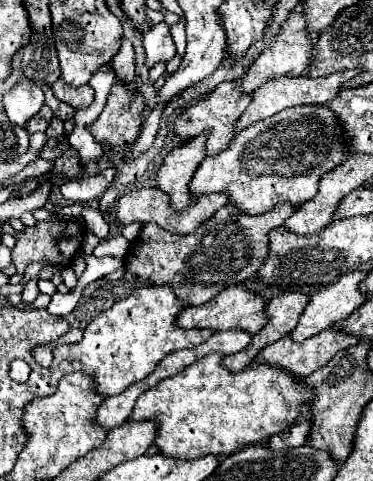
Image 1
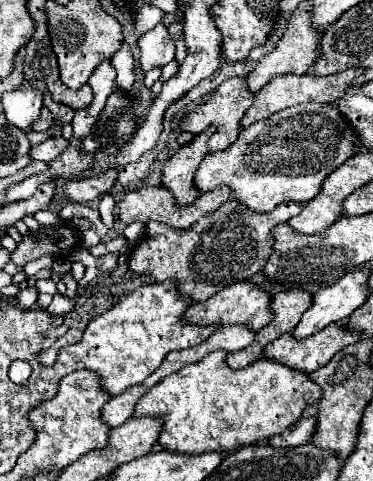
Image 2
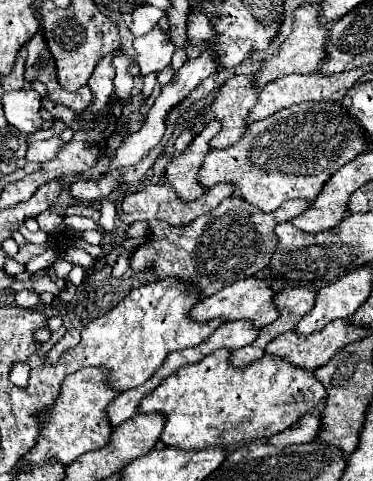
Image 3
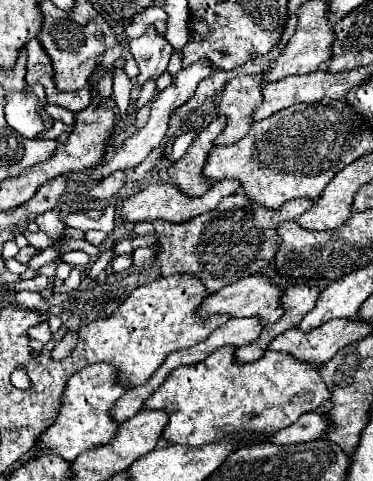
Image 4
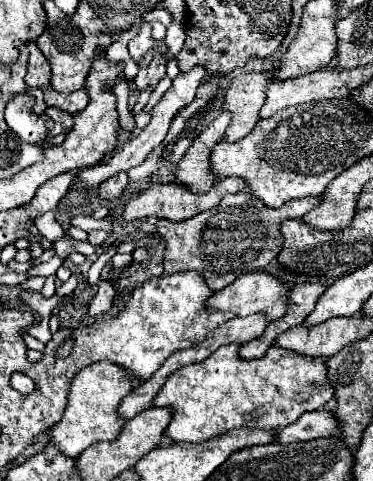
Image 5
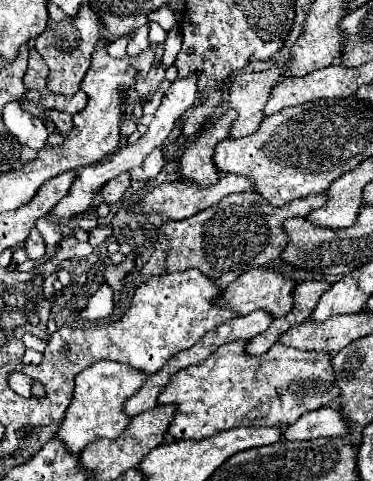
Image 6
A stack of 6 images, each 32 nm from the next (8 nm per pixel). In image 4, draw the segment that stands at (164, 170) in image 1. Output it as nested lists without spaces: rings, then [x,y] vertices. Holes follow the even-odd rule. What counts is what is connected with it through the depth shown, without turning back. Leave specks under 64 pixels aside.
[[[218,116],[214,118],[190,144],[188,152],[184,158],[180,158],[176,164],[172,164],[170,168],[170,178],[172,182],[188,196],[202,196],[204,192],[208,192],[208,188],[212,186],[210,180],[204,178],[202,170],[206,164],[206,158],[210,154],[210,150],[214,148],[214,140],[218,138],[218,134],[226,128],[226,116]]]

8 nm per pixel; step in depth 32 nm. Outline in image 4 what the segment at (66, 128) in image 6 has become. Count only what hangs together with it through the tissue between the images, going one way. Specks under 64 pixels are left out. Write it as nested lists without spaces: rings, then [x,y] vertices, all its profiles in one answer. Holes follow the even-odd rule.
[[[46,104],[46,106],[44,106],[44,110],[52,116],[52,120],[60,120],[60,122],[64,122],[66,126],[72,126],[74,114],[72,114],[72,112],[68,112],[66,108],[56,108],[54,104]]]

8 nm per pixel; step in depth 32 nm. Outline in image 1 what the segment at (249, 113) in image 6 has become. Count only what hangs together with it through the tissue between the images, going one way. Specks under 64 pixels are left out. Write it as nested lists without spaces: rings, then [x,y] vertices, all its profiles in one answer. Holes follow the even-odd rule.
[[[232,80],[232,82],[222,82],[206,100],[198,102],[196,106],[188,108],[184,114],[180,114],[176,120],[174,120],[174,132],[180,136],[180,138],[194,138],[198,136],[200,132],[204,130],[210,130],[210,138],[206,142],[206,153],[208,156],[214,156],[221,151],[224,151],[229,143],[236,136],[236,120],[242,116],[242,112],[250,106],[252,102],[252,94],[246,94],[242,90],[236,88],[238,86],[238,80]]]

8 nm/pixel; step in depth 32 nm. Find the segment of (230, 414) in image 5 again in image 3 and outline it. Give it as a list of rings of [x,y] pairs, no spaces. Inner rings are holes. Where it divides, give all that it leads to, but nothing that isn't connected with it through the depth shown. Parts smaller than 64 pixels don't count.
[[[220,348],[196,364],[182,366],[176,372],[172,372],[152,394],[144,396],[138,408],[140,414],[162,412],[166,416],[166,424],[160,436],[160,440],[166,446],[178,446],[184,450],[202,450],[208,446],[234,448],[240,444],[248,444],[252,440],[268,440],[276,432],[282,432],[284,428],[296,424],[300,416],[314,410],[328,396],[326,388],[314,376],[314,372],[306,368],[298,368],[296,364],[284,360],[282,356],[264,354],[254,364],[236,368],[230,364],[230,354],[232,352],[228,348]]]

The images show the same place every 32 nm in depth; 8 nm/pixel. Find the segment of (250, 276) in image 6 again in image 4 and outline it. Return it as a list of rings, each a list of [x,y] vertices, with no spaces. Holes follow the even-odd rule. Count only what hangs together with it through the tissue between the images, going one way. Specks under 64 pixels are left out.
[[[252,274],[252,276],[244,276],[240,280],[236,280],[234,284],[226,286],[224,290],[216,292],[216,294],[210,294],[200,310],[198,310],[198,316],[210,316],[210,314],[230,314],[234,318],[248,318],[248,316],[260,316],[264,320],[264,324],[272,324],[276,322],[282,314],[284,314],[284,308],[282,308],[282,298],[284,290],[270,282],[268,276],[264,274]]]

